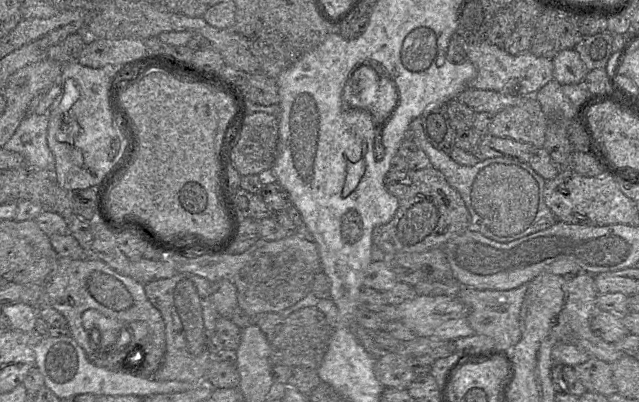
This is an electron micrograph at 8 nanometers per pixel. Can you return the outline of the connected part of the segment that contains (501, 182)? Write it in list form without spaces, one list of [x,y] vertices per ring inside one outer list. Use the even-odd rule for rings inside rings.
[[[420,116],[410,122],[405,139],[423,150],[430,160],[430,166],[439,170],[459,192],[470,213],[468,230],[504,243],[545,230],[556,223],[556,217],[544,201],[546,180],[529,163],[512,156],[498,156],[478,160],[472,166],[461,165],[426,139]]]

